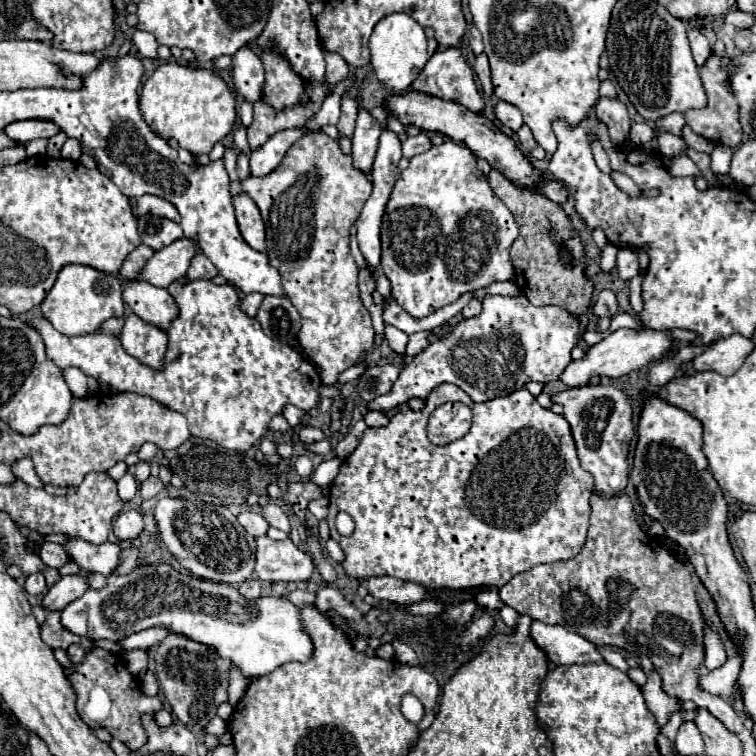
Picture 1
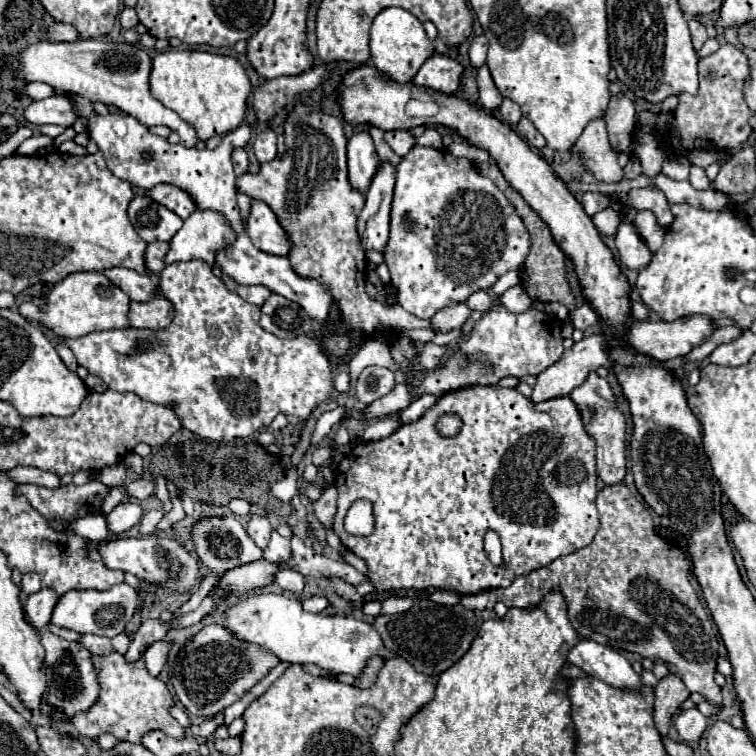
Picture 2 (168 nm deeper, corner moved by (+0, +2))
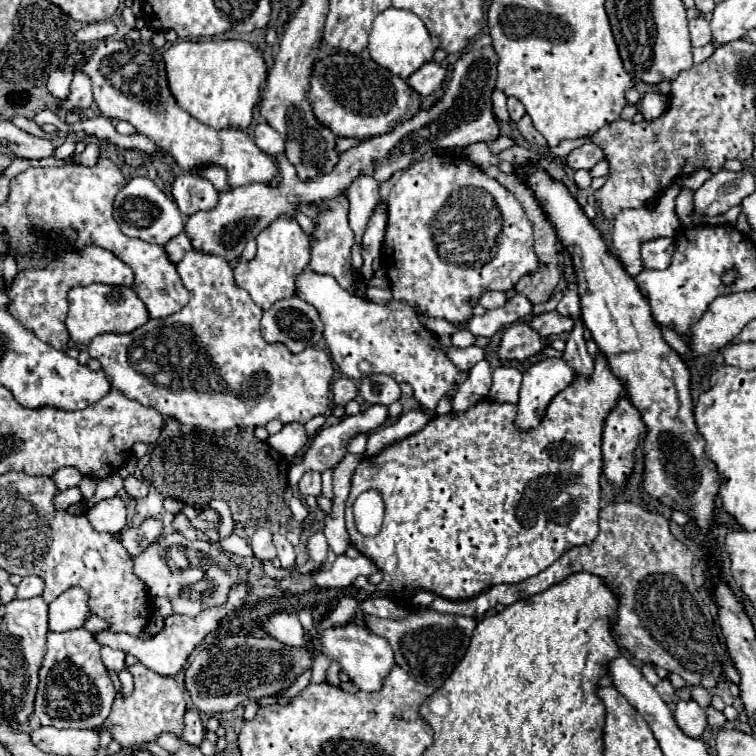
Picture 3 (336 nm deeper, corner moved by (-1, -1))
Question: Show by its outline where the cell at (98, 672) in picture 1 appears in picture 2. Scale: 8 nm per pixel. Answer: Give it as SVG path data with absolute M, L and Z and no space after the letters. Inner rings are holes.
M111 652L109 656L91 656L97 680L99 680L99 700L85 712L77 712L71 718L73 728L85 738L97 738L103 732L115 734L121 742L141 744L141 738L151 730L163 730L167 736L183 738L185 730L171 718L169 708L173 706L173 696L169 688L147 674L145 662L127 662L121 654Z

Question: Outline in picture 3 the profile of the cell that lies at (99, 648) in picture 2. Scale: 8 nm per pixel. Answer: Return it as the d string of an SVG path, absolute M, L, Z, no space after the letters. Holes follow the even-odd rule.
M104 647L102 649L102 661L104 661L106 669L110 669L114 673L120 673L122 669L126 669L124 657L126 657L126 653L122 653L118 649L110 649L110 647Z

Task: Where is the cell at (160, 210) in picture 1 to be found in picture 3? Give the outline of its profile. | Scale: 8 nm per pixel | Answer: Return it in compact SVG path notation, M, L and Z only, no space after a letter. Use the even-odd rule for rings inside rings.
M194 173L178 175L172 183L172 195L184 215L214 209L218 203L218 191L214 189L214 185Z

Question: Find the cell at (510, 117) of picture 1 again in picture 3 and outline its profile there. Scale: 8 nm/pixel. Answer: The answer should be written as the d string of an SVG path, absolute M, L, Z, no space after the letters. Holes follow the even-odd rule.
M508 97L508 113L510 113L510 119L516 123L526 111L524 111L524 105L516 97Z

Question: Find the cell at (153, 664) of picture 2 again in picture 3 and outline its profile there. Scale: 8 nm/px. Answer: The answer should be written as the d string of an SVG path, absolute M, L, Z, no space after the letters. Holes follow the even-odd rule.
M240 583L236 589L232 589L230 597L228 597L228 603L224 605L224 609L206 609L204 613L196 615L196 617L188 617L188 615L178 615L178 613L172 613L168 617L164 617L164 627L160 633L148 637L148 639L138 639L138 637L132 637L132 635L126 635L126 633L108 633L108 631L102 631L98 633L98 641L112 647L112 649L120 649L128 655L134 655L140 663L144 663L148 669L160 673L160 675L176 675L184 665L186 665L186 659L190 657L190 653L202 643L202 639L212 633L216 627L218 627L218 621L230 613L234 613L236 609L242 607L242 601L248 597L248 585L246 583Z

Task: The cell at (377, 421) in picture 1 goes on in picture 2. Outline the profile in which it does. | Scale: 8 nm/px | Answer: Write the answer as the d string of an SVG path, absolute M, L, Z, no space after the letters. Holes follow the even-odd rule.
M399 416L379 418L377 422L373 422L373 424L367 426L367 430L363 432L363 440L381 440L381 438L387 438L387 436L391 436L399 426L401 426Z

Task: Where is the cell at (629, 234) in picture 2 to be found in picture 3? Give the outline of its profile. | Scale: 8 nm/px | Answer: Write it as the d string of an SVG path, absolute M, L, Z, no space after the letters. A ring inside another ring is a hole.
M662 237L642 245L642 259L646 269L666 269L672 261L672 253L674 253L672 237Z

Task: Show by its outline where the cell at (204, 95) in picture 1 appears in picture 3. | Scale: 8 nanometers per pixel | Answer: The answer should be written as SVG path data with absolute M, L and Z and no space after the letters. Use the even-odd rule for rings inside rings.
M240 39L180 41L164 53L164 63L172 95L192 117L214 129L250 125L252 109L260 101L260 87L268 77L264 55L254 43Z

